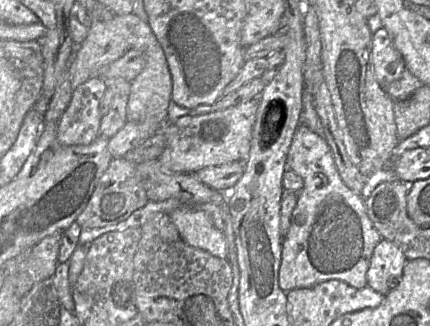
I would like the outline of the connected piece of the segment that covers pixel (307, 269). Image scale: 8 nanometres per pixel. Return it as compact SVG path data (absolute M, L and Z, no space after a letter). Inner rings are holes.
M300 124L294 133L286 165L303 179L304 186L298 192L290 228L282 242L279 287L287 293L293 289L309 288L328 280L340 280L356 289L366 287L370 260L382 237L367 215L365 197L353 192L344 184L324 136L311 131L305 124Z

